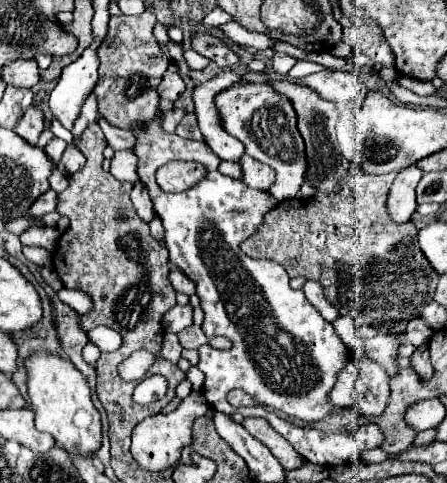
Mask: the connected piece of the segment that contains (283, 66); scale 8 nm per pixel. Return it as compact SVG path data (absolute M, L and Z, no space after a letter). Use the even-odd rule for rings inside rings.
M274 53L272 57L272 69L276 75L288 75L288 71L296 65L296 59L284 55L284 53Z

